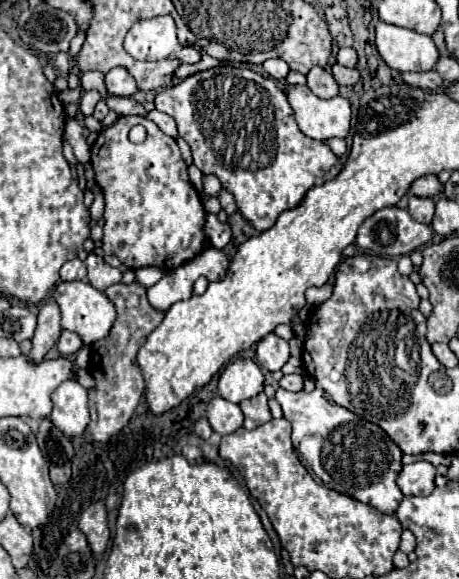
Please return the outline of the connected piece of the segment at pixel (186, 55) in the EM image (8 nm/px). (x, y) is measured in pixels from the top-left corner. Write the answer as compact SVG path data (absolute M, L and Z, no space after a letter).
M183 46L183 50L175 50L175 54L179 54L179 60L181 62L187 62L187 64L201 62L201 54L195 52L193 46Z

